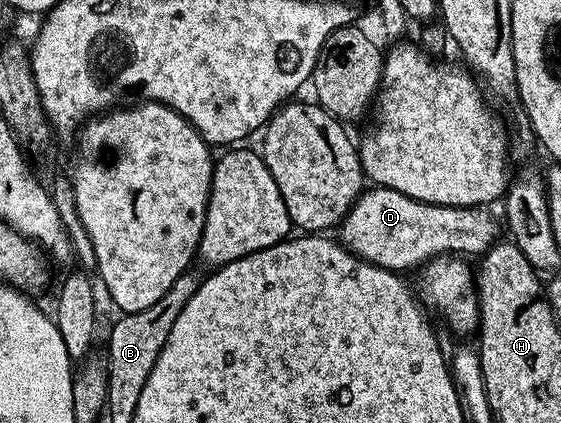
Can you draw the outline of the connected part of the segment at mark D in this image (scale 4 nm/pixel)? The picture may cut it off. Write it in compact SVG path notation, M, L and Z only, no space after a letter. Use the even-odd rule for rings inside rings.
M370 186L342 220L340 243L362 260L399 274L405 273L405 268L417 269L435 256L461 254L478 258L500 240L498 224L486 211L482 206L457 208L429 204L408 198L400 190Z

